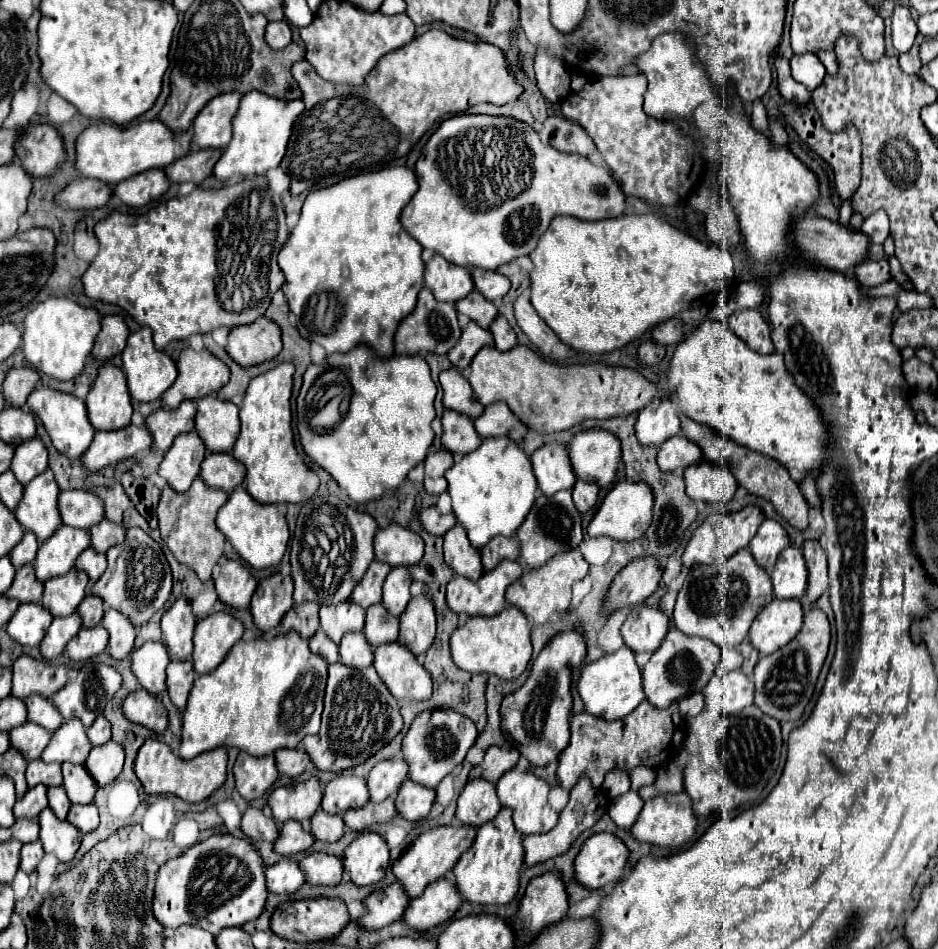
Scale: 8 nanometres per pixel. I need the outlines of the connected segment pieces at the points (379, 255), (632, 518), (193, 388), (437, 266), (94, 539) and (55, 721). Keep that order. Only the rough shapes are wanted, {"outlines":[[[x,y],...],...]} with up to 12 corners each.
{"outlines":[[[413,169],[307,195],[279,253],[299,333],[393,357],[423,247]],[[621,481],[587,527],[589,537],[635,541],[651,525],[649,485]],[[183,349],[165,409],[213,395],[229,369],[209,351]],[[441,255],[425,265],[425,287],[455,303],[475,285],[465,267]],[[107,519],[93,525],[91,547],[105,553],[125,539],[125,529]],[[29,695],[27,721],[49,731],[61,727],[61,713],[41,695]]]}

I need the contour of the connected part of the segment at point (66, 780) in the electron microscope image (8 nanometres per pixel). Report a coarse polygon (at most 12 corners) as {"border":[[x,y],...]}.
{"border":[[61,765],[63,787],[73,805],[93,801],[97,785],[85,765]]}

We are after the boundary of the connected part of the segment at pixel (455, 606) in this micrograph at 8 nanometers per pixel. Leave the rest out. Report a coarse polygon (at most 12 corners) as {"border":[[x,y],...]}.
{"border":[[501,561],[469,581],[453,577],[447,607],[491,617],[505,607],[505,589],[521,577],[517,561]]}

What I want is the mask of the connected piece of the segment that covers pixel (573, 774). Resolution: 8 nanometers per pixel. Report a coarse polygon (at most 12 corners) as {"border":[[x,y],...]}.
{"border":[[677,703],[605,721],[571,717],[557,781],[601,787],[611,769],[657,769],[683,747]]}

